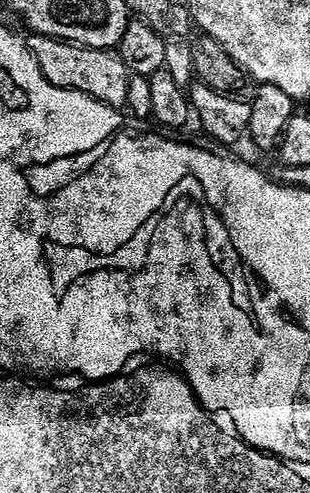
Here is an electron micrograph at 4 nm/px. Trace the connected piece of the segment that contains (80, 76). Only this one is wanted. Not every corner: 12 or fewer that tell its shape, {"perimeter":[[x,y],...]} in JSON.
{"perimeter":[[33,36],[27,45],[53,86],[114,108],[134,75],[113,50]]}

